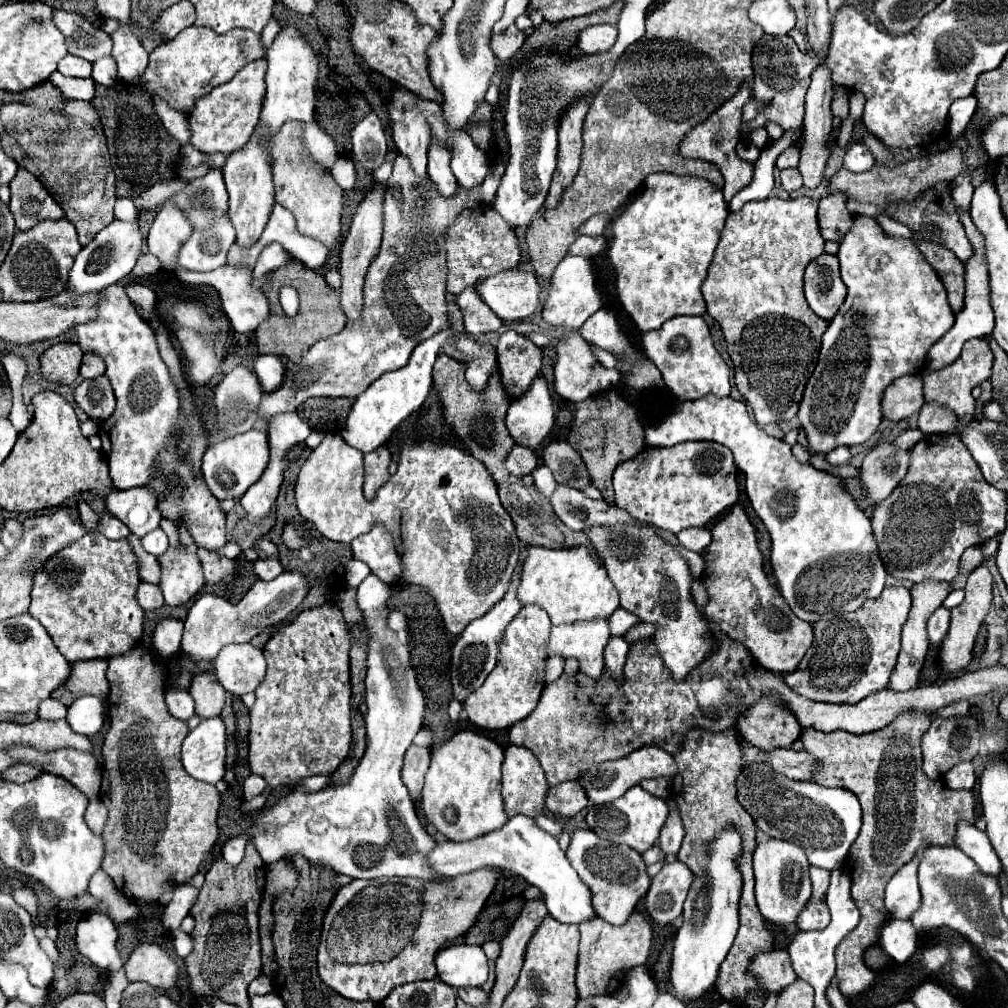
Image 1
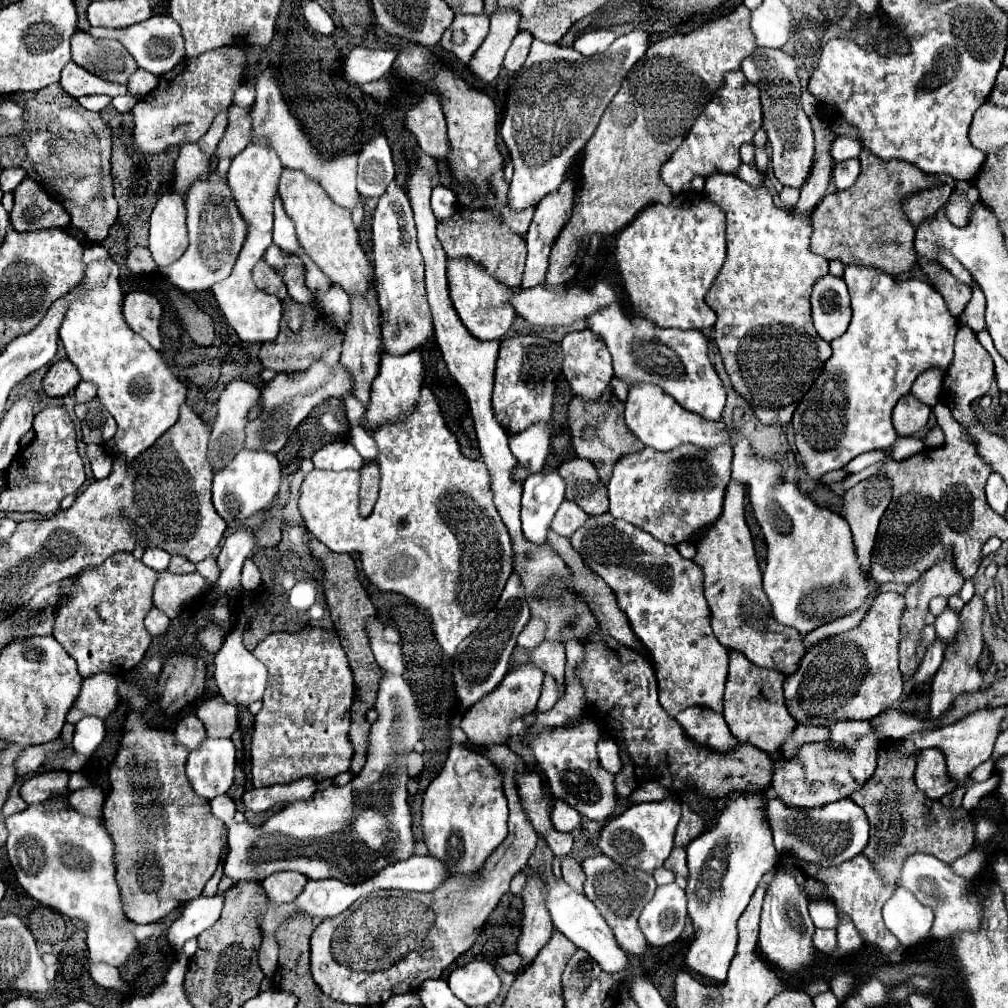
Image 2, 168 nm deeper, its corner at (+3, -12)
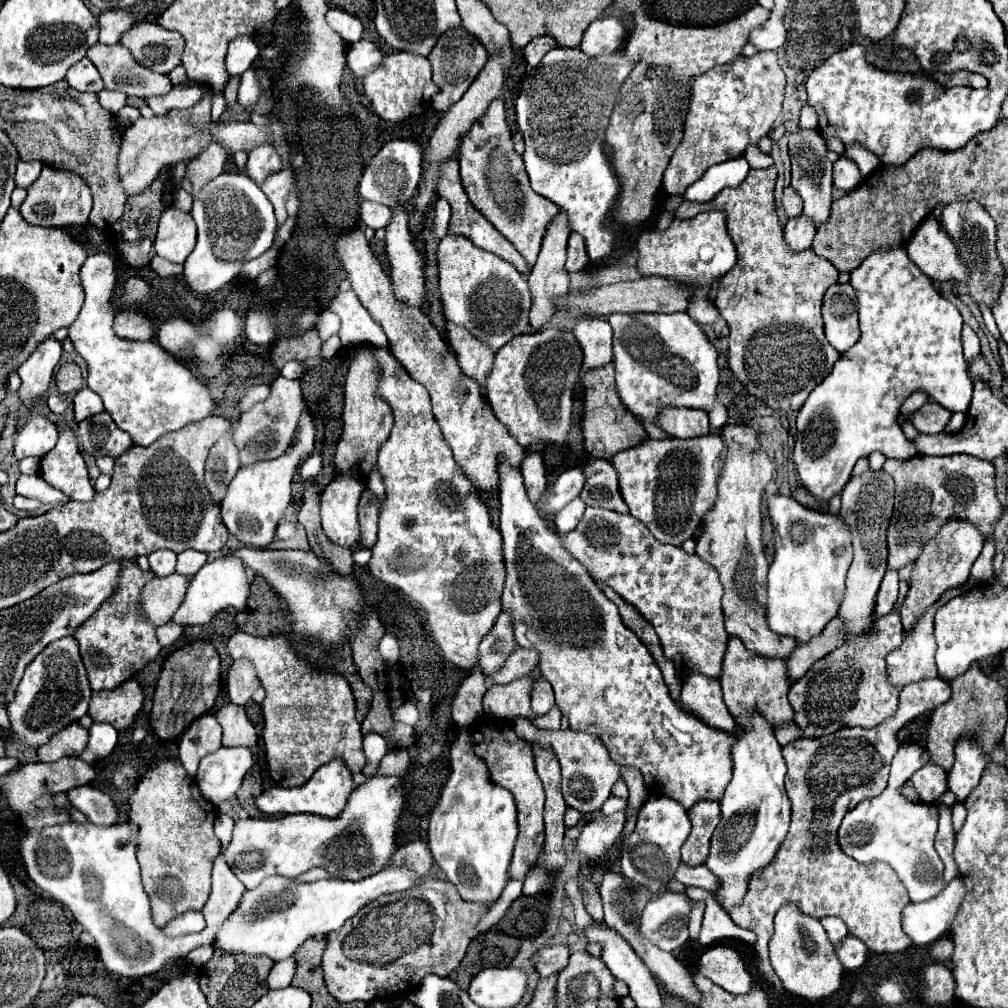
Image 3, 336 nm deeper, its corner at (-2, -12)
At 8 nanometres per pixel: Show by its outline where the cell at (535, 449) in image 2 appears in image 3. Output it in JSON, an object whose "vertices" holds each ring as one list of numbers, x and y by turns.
{"vertices":[[528,452,522,460,522,476,524,476,524,484,526,484,526,492,528,498,532,500,532,504,538,502,540,494,546,488,546,468,544,468,544,458,540,452]]}

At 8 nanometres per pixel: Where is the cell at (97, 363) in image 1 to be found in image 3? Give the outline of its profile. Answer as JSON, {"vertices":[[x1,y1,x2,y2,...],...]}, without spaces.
{"vertices":[[82,388,76,392,74,396,74,414,76,414,76,422,88,418,88,416,94,416,98,412,104,410,104,404,102,404,102,398,92,392,90,388]]}

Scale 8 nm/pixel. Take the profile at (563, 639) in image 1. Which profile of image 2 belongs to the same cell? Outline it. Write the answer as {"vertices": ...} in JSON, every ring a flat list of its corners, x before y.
{"vertices":[[541,642,537,648,533,648,533,652,529,652,525,648,515,648,511,662,509,662,509,670,515,668,517,664,525,664,525,662,533,662,537,668,551,674,559,684,565,678,565,674,563,674,565,672,565,646,563,644]]}

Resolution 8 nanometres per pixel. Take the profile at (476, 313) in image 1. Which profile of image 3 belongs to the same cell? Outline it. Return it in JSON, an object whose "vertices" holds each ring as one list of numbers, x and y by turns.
{"vertices":[[444,236,438,244,439,290,446,316,470,330,474,338,498,350,528,330,530,290,512,264,492,252,476,248,464,236]]}

